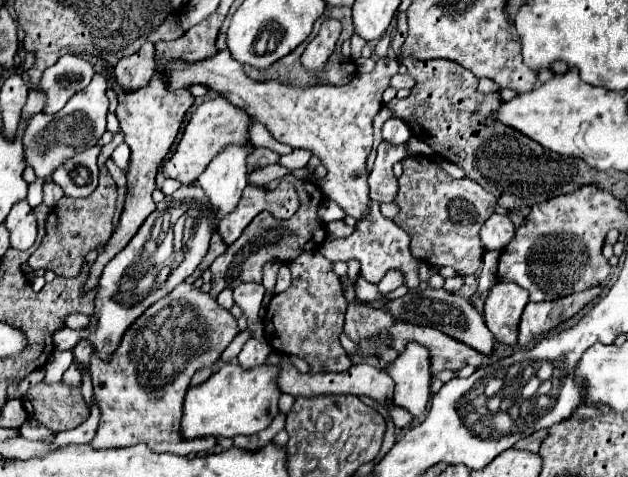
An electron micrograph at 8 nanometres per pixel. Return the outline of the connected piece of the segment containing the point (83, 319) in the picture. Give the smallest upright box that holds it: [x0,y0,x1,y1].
[64,313,88,329]

